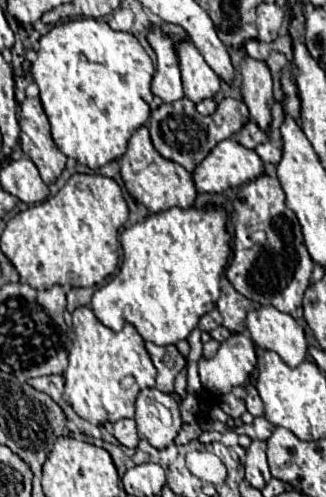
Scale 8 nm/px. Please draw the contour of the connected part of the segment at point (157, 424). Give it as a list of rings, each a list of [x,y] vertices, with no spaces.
[[[146,388],[136,398],[136,424],[142,438],[154,448],[164,450],[174,442],[182,428],[180,404],[170,394]]]

